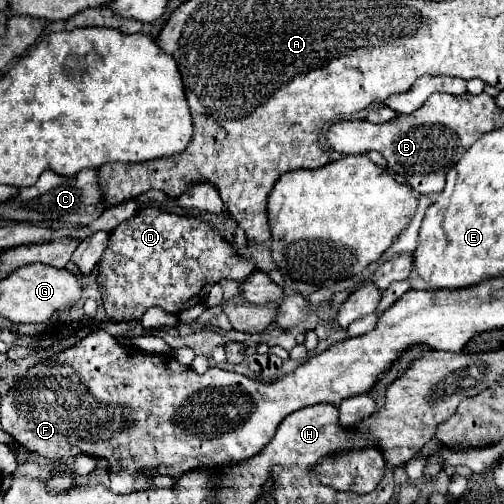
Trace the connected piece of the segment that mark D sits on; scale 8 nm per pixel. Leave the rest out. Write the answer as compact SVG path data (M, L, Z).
M142 207L142 209L134 215L134 219L128 219L128 221L124 221L124 223L120 223L120 225L110 233L110 241L108 241L108 247L106 247L104 255L102 255L102 259L100 259L100 267L102 267L102 271L100 271L100 277L97 277L97 285L100 295L102 295L104 311L106 311L106 315L108 315L112 321L122 323L122 321L138 321L150 307L160 307L160 309L164 309L166 313L180 313L180 311L184 311L184 309L188 309L188 307L194 307L194 305L198 305L198 303L204 301L204 291L206 291L206 297L208 297L208 293L210 293L208 287L210 287L210 285L218 283L220 279L238 279L238 281L240 281L240 279L246 279L246 277L254 271L256 265L254 265L252 259L238 257L238 255L236 255L236 249L234 249L218 231L214 231L208 223L204 223L202 219L196 219L196 217L180 217L180 215L168 213L168 211L164 211L164 209L156 209L156 207Z

